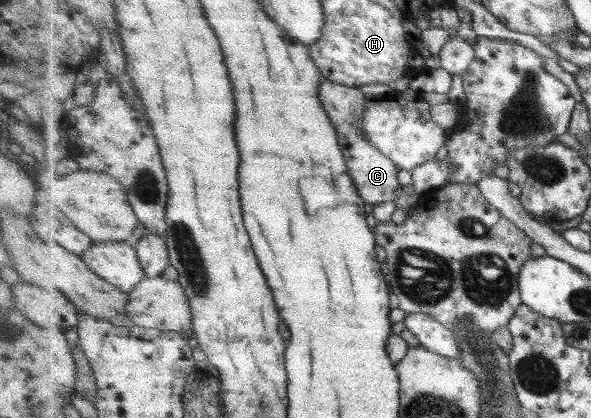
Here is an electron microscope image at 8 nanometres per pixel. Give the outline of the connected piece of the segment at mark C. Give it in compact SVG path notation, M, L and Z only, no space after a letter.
M323 79L321 81L321 100L329 113L330 119L337 128L342 151L349 165L349 175L357 184L362 202L384 203L396 201L402 195L402 184L399 178L400 169L390 156L387 156L378 146L375 146L359 126L361 119L367 113L367 97L360 88L348 87Z

